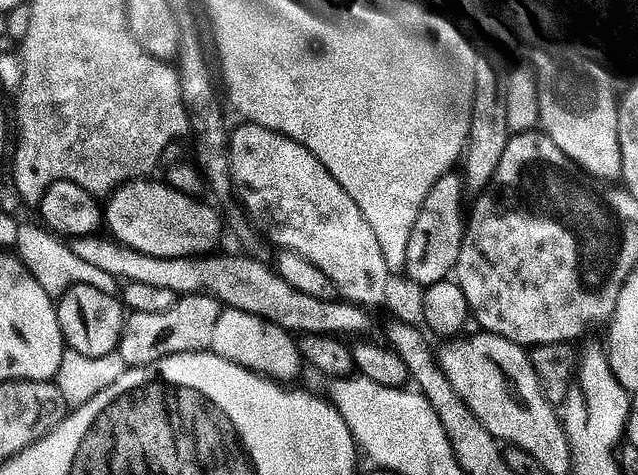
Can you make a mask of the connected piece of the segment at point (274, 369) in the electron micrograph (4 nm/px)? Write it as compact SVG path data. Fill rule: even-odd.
M228 308L223 312L216 317L212 330L210 351L214 357L230 365L253 368L257 372L263 372L267 378L298 370L301 364L300 353L289 346L290 333L260 318L256 313Z

